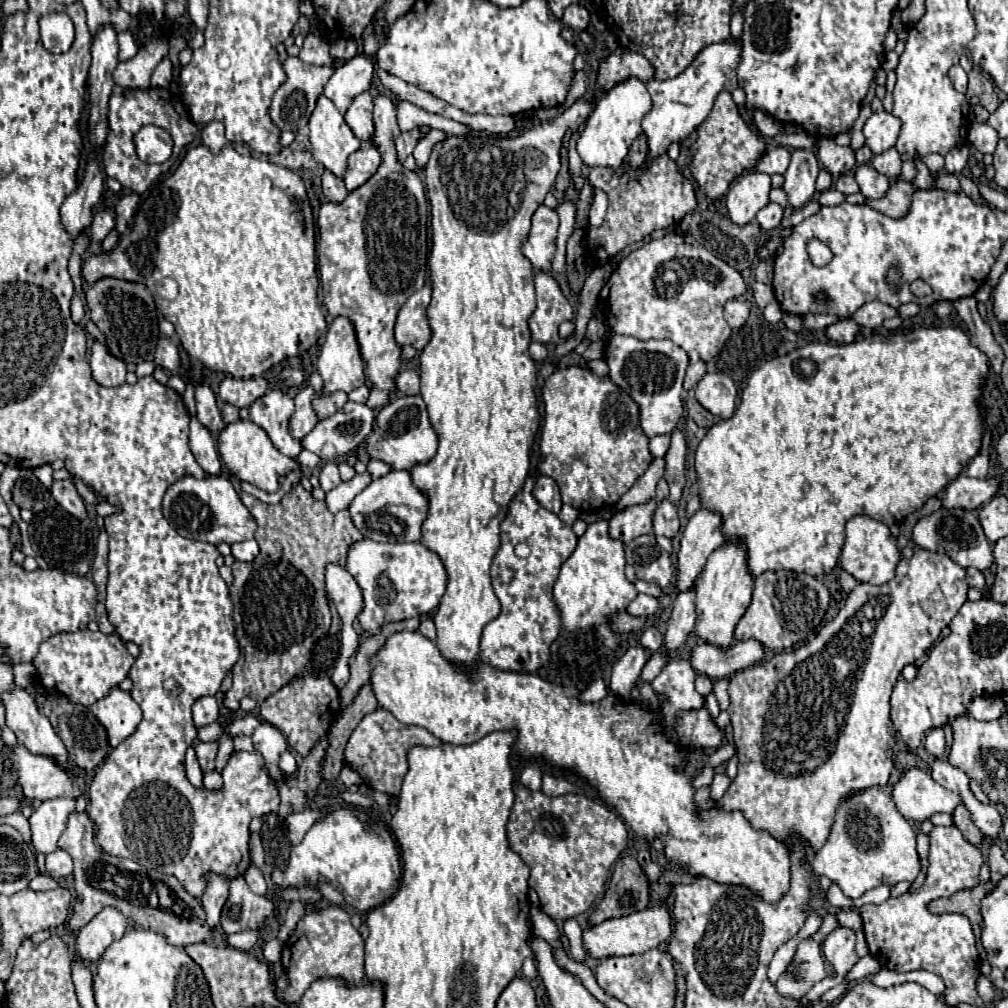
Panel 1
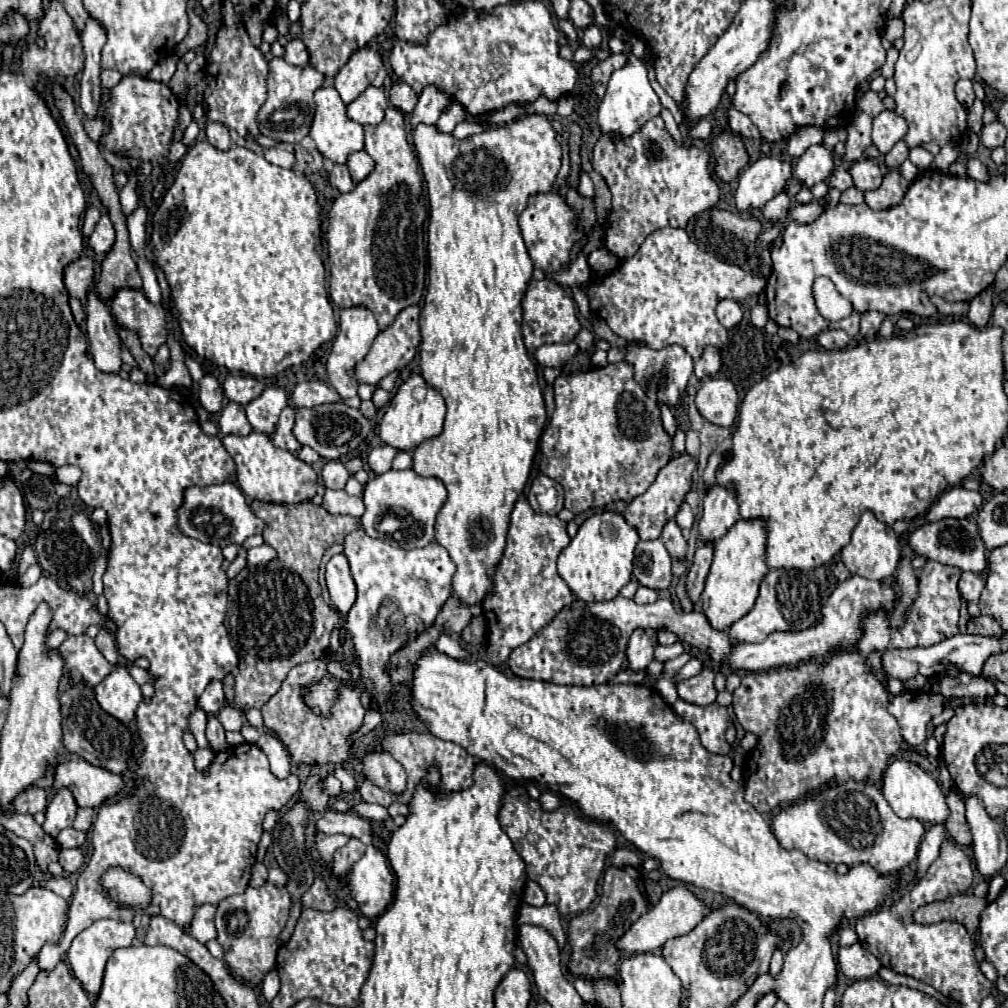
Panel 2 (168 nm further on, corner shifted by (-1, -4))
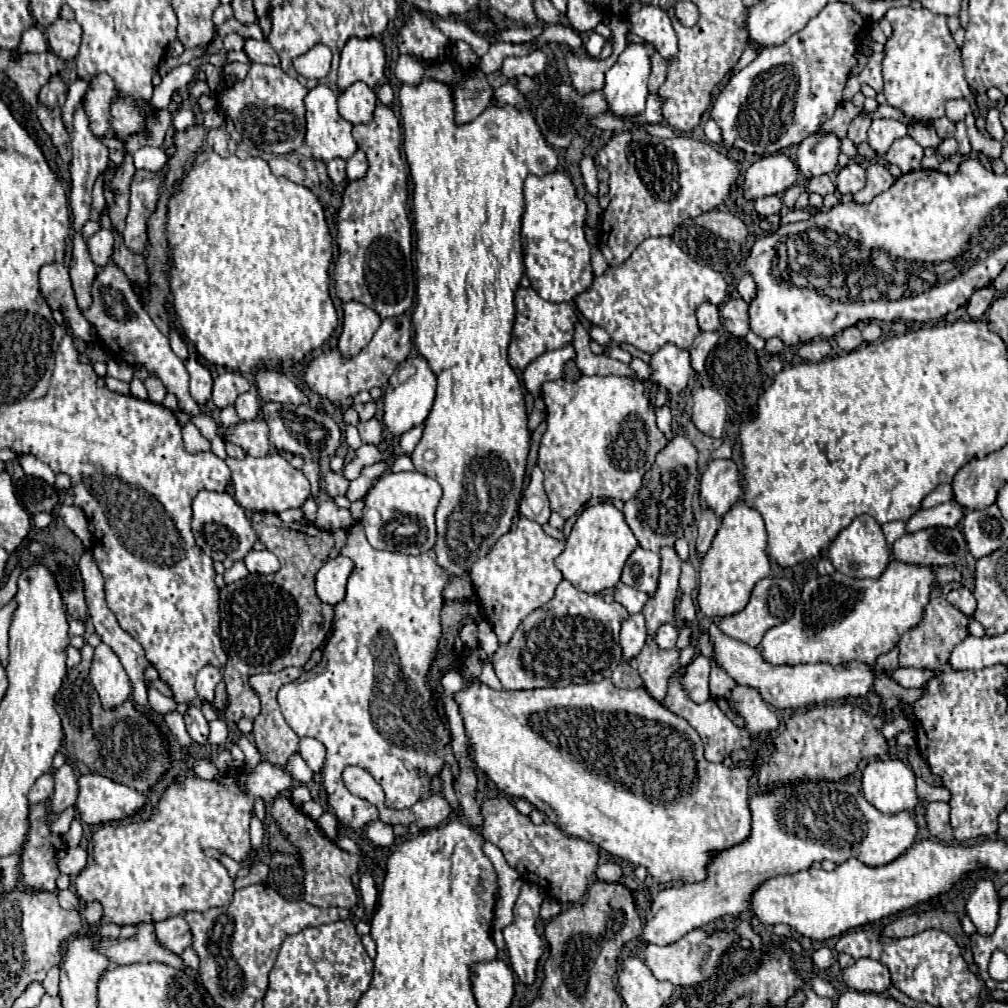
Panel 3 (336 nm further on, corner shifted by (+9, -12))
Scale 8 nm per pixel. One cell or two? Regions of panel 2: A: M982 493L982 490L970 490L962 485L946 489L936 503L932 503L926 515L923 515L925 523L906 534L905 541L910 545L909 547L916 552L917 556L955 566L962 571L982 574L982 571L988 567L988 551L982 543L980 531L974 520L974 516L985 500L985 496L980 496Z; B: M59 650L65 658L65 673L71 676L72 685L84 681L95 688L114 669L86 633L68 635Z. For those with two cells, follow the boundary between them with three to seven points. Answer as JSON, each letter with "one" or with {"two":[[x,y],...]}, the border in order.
{"A":{"two":[[973,518],[970,516],[963,518],[943,517],[937,521],[925,523]]},"B":"one"}

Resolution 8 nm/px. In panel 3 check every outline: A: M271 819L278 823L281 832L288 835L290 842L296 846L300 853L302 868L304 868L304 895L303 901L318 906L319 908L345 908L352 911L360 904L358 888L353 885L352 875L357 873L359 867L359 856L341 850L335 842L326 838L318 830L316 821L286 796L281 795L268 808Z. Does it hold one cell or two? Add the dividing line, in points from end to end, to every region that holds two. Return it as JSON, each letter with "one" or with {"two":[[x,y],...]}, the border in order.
{"A":"one"}

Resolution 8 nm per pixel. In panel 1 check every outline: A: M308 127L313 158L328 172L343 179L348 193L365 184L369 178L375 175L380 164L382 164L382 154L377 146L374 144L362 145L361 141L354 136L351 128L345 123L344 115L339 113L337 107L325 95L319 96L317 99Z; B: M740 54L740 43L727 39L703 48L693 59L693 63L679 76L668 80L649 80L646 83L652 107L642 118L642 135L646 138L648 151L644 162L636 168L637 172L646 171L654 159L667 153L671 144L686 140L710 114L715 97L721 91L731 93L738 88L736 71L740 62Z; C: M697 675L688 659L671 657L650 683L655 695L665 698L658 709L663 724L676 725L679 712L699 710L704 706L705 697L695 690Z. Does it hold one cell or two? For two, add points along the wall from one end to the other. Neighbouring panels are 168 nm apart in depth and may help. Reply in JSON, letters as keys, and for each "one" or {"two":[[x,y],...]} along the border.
{"A":{"two":[[362,147],[359,147],[347,159],[343,178]]},"B":"one","C":"one"}

